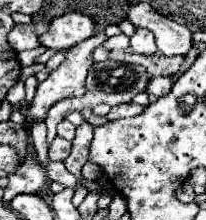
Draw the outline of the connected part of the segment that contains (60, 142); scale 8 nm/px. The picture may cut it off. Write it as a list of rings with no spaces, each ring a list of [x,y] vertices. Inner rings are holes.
[[[59,136],[49,146],[49,158],[57,160],[57,162],[63,162],[69,156],[69,152],[71,152],[71,142],[65,138],[59,138]]]

